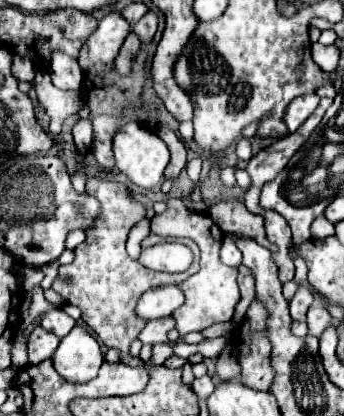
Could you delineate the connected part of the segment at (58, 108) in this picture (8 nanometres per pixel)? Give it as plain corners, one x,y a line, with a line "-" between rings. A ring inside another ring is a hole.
39,70
35,76
35,90
39,102
45,106
45,112
51,116
49,134
53,138
61,138
61,122
69,116
81,110
83,100
79,98
79,92
65,92
51,84
51,78
45,70

